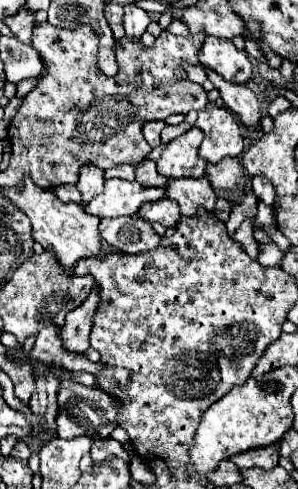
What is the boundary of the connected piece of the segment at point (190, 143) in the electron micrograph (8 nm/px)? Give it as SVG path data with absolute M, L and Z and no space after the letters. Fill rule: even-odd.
M196 125L184 135L172 139L158 159L158 173L166 175L168 179L202 177L208 165L198 155L202 139L204 139L204 131Z

